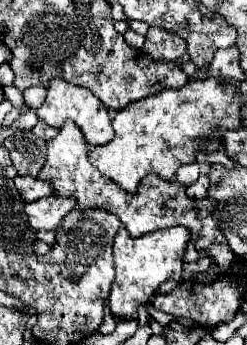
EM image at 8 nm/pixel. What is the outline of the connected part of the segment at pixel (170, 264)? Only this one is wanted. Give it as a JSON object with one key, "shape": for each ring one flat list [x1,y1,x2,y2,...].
{"shape":[[119,227,113,243,115,281,111,285,111,295,109,295,109,307,115,317,135,319,137,307,149,303,151,295,163,281,181,279,183,255,189,243,189,235,191,231,187,227,169,227,169,229,157,229,141,237,131,237,125,227]]}

